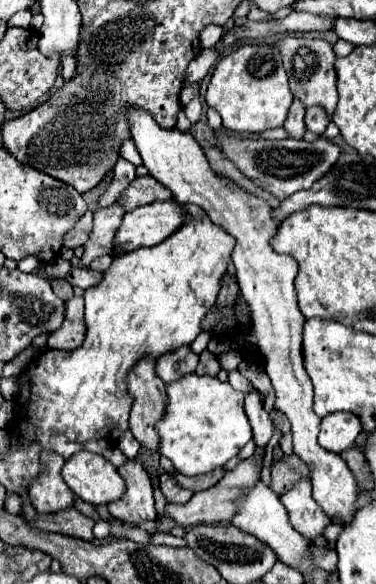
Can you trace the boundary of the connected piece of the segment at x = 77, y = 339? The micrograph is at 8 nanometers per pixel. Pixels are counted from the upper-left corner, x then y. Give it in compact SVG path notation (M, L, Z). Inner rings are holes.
M74 296L66 302L66 312L64 312L64 322L62 326L50 334L48 338L48 348L58 348L58 350L76 350L84 342L84 298Z

